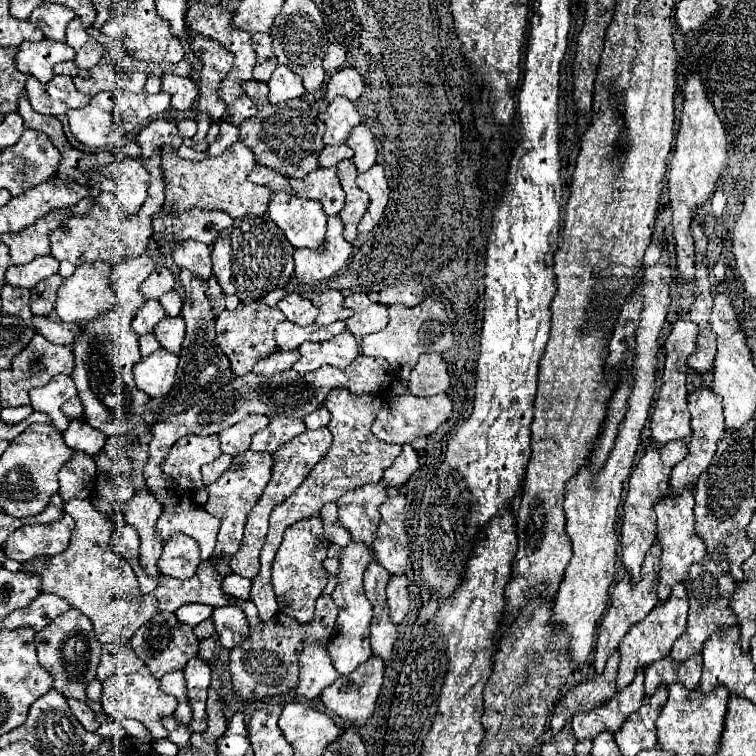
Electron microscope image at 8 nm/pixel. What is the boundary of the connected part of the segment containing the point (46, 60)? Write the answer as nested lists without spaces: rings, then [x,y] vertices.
[[[44,38],[44,40],[40,40],[40,42],[22,42],[22,44],[18,46],[16,68],[18,68],[20,72],[28,74],[28,76],[34,76],[38,82],[46,84],[46,82],[50,82],[52,76],[54,76],[54,72],[52,72],[54,64],[66,62],[66,60],[74,60],[74,50],[70,50],[70,46],[64,44],[64,42],[52,42],[52,40]]]

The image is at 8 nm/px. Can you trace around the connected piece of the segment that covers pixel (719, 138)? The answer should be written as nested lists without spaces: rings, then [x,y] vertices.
[[[692,74],[684,86],[684,108],[680,118],[680,128],[676,132],[674,156],[668,170],[668,198],[672,208],[672,226],[676,240],[676,260],[680,278],[686,282],[694,280],[694,238],[690,232],[690,222],[696,210],[710,198],[716,182],[722,178],[726,168],[726,130],[720,122],[712,102],[706,96],[706,88],[698,74]]]

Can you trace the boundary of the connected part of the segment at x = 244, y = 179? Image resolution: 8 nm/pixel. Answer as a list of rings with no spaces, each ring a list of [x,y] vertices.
[[[234,142],[224,154],[210,156],[200,162],[184,160],[178,156],[174,148],[164,146],[162,148],[162,172],[166,184],[164,212],[180,214],[198,208],[198,210],[224,210],[232,218],[242,218],[248,214],[262,216],[268,208],[272,190],[266,186],[252,184],[248,180],[248,174],[254,168],[254,164],[256,164],[254,154],[242,142]]]

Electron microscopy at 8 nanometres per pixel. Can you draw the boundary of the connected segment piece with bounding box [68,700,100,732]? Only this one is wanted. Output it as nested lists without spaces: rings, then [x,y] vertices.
[[[68,700],[68,706],[70,706],[70,710],[74,712],[74,716],[78,718],[78,722],[80,722],[88,732],[96,732],[96,728],[98,728],[100,724],[96,722],[96,716],[94,716],[94,712],[88,708],[86,702]]]

